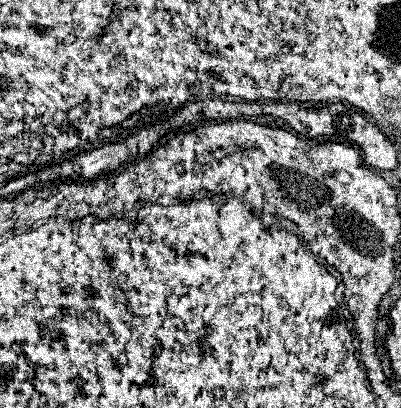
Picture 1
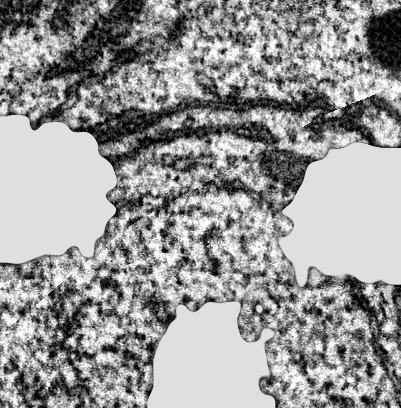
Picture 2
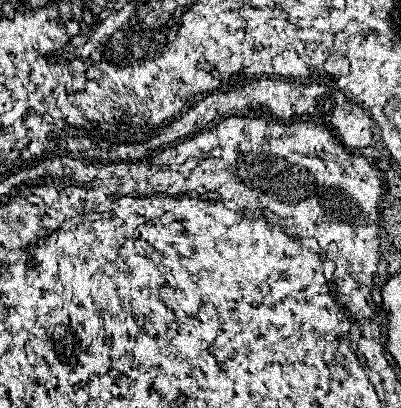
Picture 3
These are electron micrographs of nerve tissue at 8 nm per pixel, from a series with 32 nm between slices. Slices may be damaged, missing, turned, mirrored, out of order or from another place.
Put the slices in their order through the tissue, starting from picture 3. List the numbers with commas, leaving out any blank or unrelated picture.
3, 2, 1

